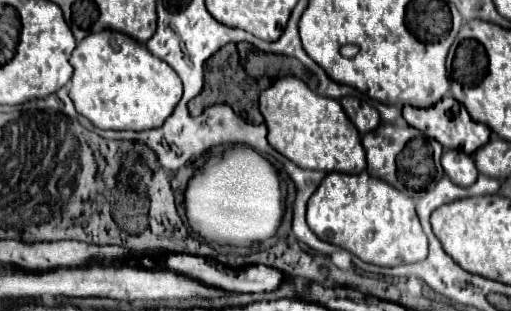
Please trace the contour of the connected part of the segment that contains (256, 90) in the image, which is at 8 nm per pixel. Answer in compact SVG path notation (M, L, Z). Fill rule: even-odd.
M230 43L230 45L224 45L218 53L214 53L208 61L206 61L206 73L204 73L204 89L198 97L194 97L188 105L190 113L196 117L200 115L206 107L210 105L216 105L216 103L226 103L230 105L238 115L242 115L244 121L248 123L264 123L260 111L258 111L258 95L262 89L268 87L268 79L252 79L240 65L240 57L238 57L238 51L236 51L236 45Z

